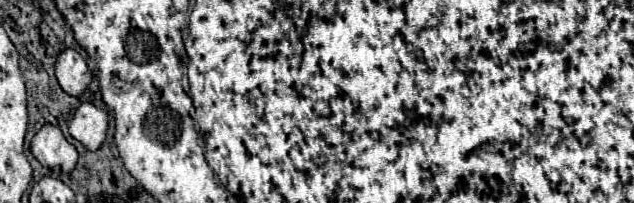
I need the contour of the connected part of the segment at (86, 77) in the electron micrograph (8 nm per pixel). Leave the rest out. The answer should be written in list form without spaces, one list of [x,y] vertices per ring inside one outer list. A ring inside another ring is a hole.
[[[66,49],[58,55],[56,61],[56,77],[60,87],[68,95],[80,95],[92,81],[92,71],[88,63],[74,49]]]

